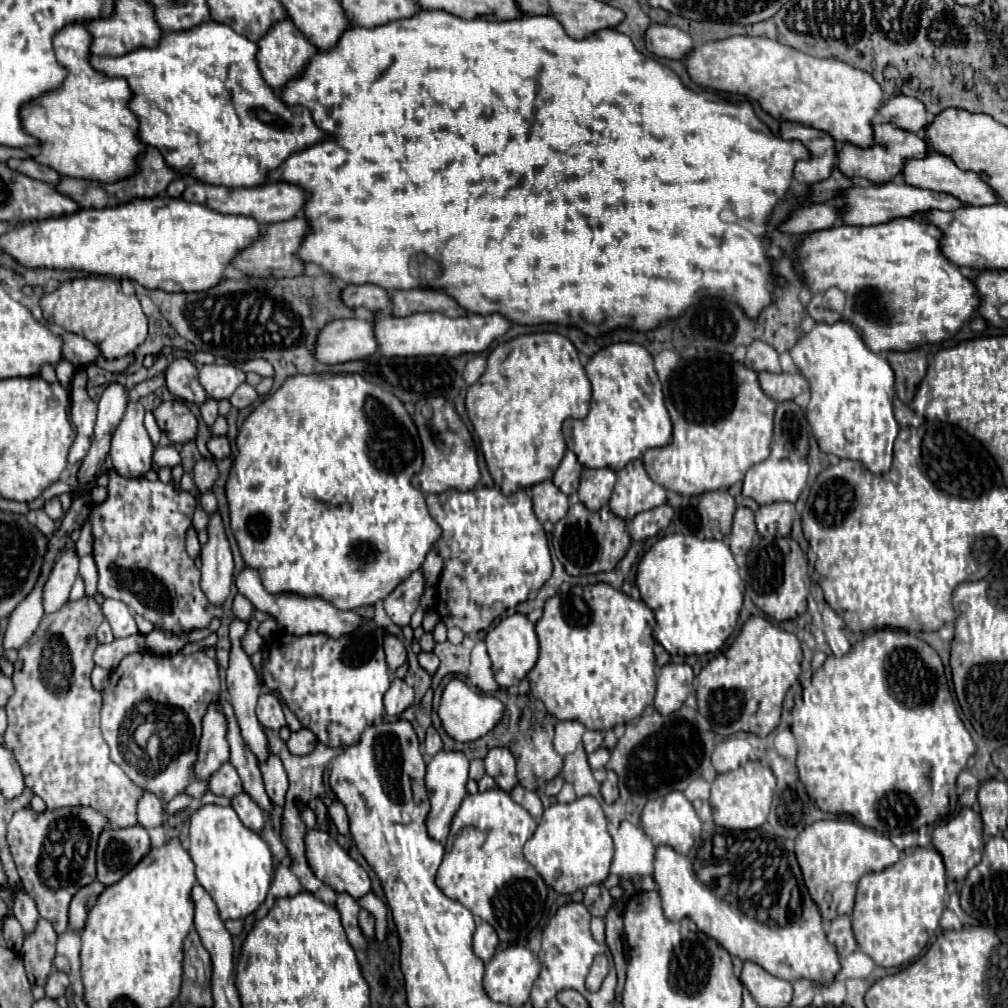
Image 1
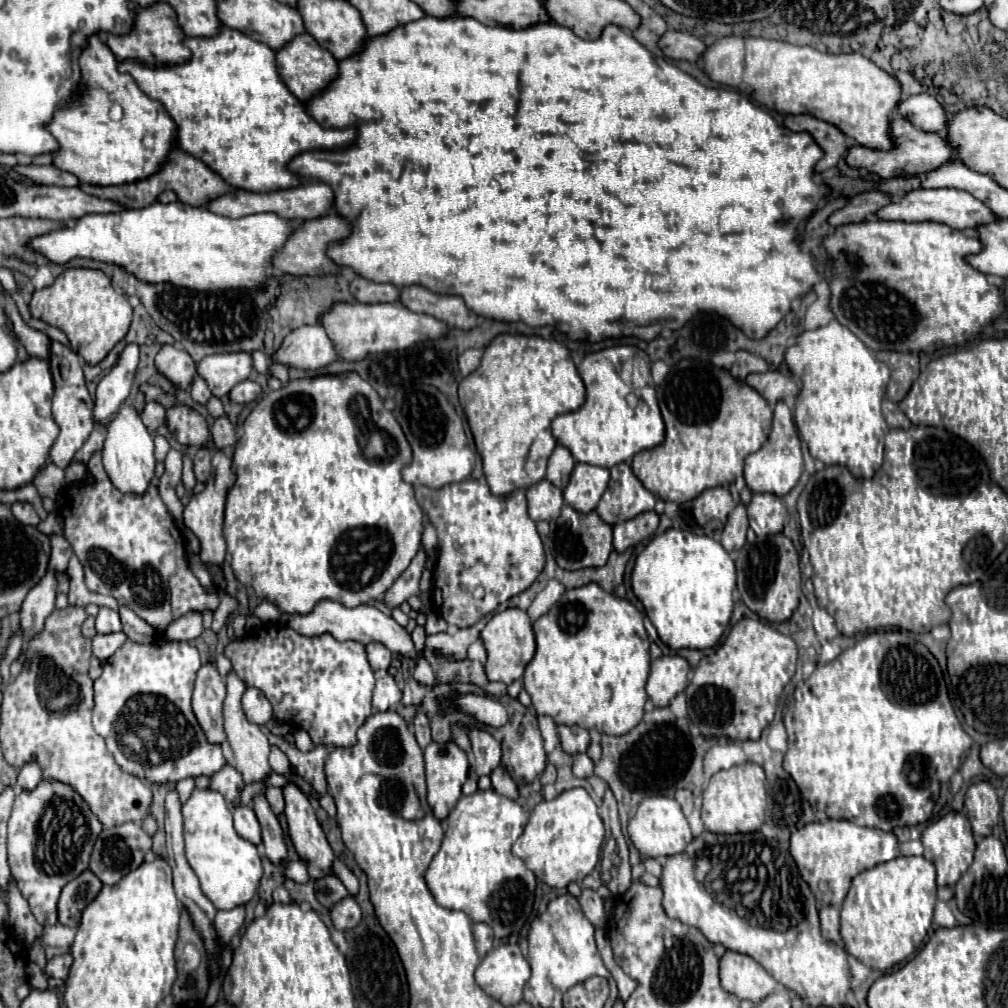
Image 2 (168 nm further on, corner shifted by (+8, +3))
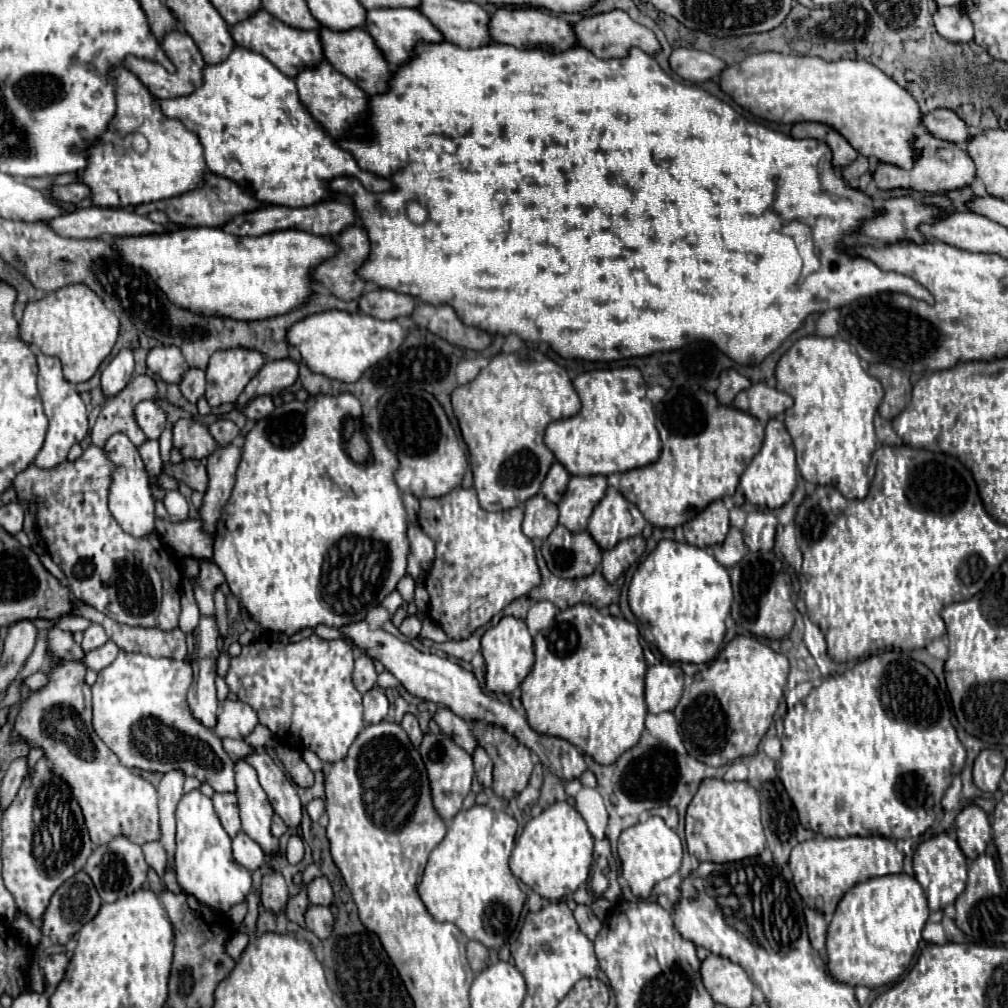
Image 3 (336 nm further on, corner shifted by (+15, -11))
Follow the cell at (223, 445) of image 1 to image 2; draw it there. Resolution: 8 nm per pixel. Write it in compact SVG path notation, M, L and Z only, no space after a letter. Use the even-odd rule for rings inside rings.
M226 416L218 418L212 426L212 440L216 444L216 448L226 448L226 446L234 446L236 442L236 436L234 436L234 426L230 424L230 420Z

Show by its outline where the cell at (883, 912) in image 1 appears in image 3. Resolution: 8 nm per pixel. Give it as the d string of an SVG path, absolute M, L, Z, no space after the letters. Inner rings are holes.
M909 874L869 878L853 886L841 898L827 930L827 968L831 978L867 988L897 982L915 956L927 916L925 892Z

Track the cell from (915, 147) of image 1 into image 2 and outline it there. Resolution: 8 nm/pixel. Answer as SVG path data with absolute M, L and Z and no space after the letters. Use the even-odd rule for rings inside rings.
M894 116L890 120L890 138L892 138L892 148L886 152L870 150L864 146L848 146L846 164L850 168L866 168L868 172L878 174L880 178L894 178L898 174L900 176L924 176L926 172L948 162L952 156L952 148L946 144L946 140L940 134L924 132L900 116Z

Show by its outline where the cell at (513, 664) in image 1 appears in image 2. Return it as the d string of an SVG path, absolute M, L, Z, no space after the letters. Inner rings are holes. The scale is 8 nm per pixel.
M506 608L504 612L494 614L488 624L482 630L482 642L488 652L488 662L486 662L486 676L488 680L512 684L514 680L522 678L524 668L534 656L536 642L534 642L534 632L532 632L532 622L528 620L528 614L520 608Z

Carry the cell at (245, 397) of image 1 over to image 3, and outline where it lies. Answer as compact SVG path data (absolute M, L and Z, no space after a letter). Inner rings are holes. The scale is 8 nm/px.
M259 396L255 400L251 400L247 406L241 408L241 412L249 418L249 420L261 420L265 416L269 416L273 412L273 400L271 396Z

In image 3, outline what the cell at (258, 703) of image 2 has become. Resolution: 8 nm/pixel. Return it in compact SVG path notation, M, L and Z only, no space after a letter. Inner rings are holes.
M225 700L213 730L219 738L245 738L253 732L257 722L259 722L257 714L249 704L241 700L237 702Z

